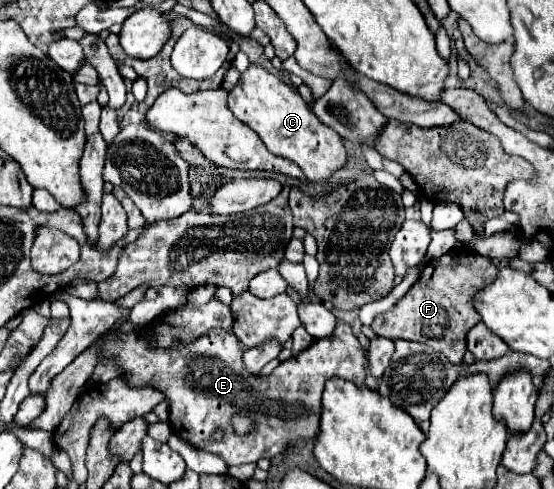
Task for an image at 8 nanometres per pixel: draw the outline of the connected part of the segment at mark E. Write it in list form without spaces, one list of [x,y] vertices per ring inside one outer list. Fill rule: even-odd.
[[[345,321],[337,323],[337,333],[329,341],[313,341],[305,351],[293,355],[291,359],[283,361],[277,369],[273,369],[271,375],[261,377],[261,375],[251,375],[245,365],[243,365],[243,345],[239,343],[237,335],[227,329],[211,329],[203,337],[191,341],[191,343],[181,343],[175,341],[173,347],[169,349],[159,349],[151,345],[151,333],[145,327],[137,327],[129,333],[123,333],[121,329],[113,329],[109,333],[101,335],[101,349],[99,349],[99,363],[105,359],[113,359],[115,365],[119,367],[119,377],[129,379],[131,385],[145,385],[153,387],[165,393],[167,403],[169,403],[169,425],[171,431],[193,445],[195,449],[209,451],[219,455],[229,467],[233,465],[243,465],[243,463],[257,463],[261,457],[275,457],[281,451],[285,451],[293,441],[299,439],[315,439],[319,431],[319,419],[321,419],[321,395],[325,381],[333,377],[349,379],[357,383],[359,387],[365,387],[365,363],[367,363],[367,353],[353,335],[351,327]],[[235,415],[245,415],[255,423],[253,433],[247,435],[237,435],[233,431],[231,419]],[[215,429],[223,429],[225,437],[219,443],[211,443],[211,435]]]

